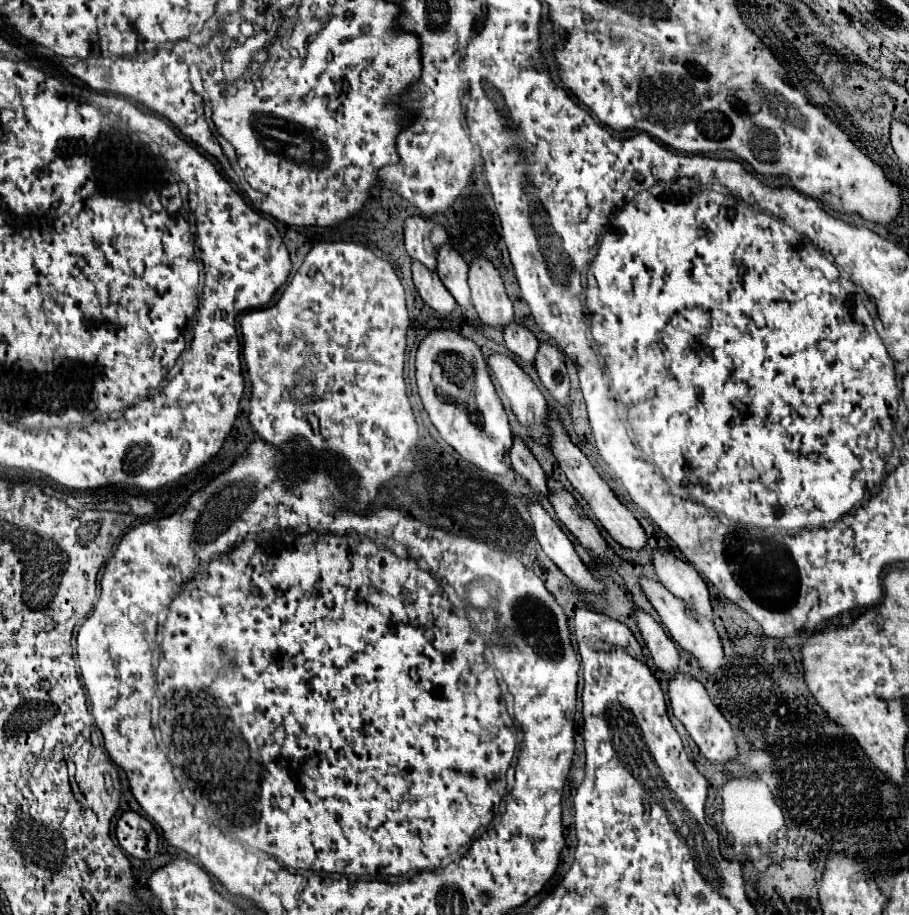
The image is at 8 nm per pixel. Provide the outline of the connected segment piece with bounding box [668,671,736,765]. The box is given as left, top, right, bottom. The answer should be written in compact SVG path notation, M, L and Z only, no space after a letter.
M672 673L668 679L668 695L670 695L670 707L672 713L680 719L680 723L686 727L690 737L700 747L702 755L712 763L728 763L736 757L736 745L734 745L734 733L732 727L728 727L728 721L724 715L716 709L716 705L710 701L704 685L686 673Z

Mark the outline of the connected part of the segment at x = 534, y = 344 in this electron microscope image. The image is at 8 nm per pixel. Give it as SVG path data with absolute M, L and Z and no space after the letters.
M510 323L504 327L504 345L518 357L526 361L534 361L536 349L538 349L538 339L522 325Z

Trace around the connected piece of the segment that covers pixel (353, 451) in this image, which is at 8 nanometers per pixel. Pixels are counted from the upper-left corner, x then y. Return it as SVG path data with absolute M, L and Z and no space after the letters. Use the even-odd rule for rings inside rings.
M317 242L280 301L274 307L243 313L239 324L252 383L250 425L266 443L284 447L290 441L306 441L316 449L330 447L338 457L346 457L360 477L358 509L364 509L376 497L380 485L414 471L412 449L418 443L418 425L404 383L408 311L404 287L388 261L358 243ZM302 309L310 309L314 317L300 321L298 313ZM310 415L318 419L318 433L310 423Z

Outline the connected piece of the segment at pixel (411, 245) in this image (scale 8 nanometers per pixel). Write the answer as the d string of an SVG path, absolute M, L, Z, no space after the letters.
M414 215L404 221L404 241L412 259L424 263L428 269L436 269L436 251L448 241L448 233L440 223Z

